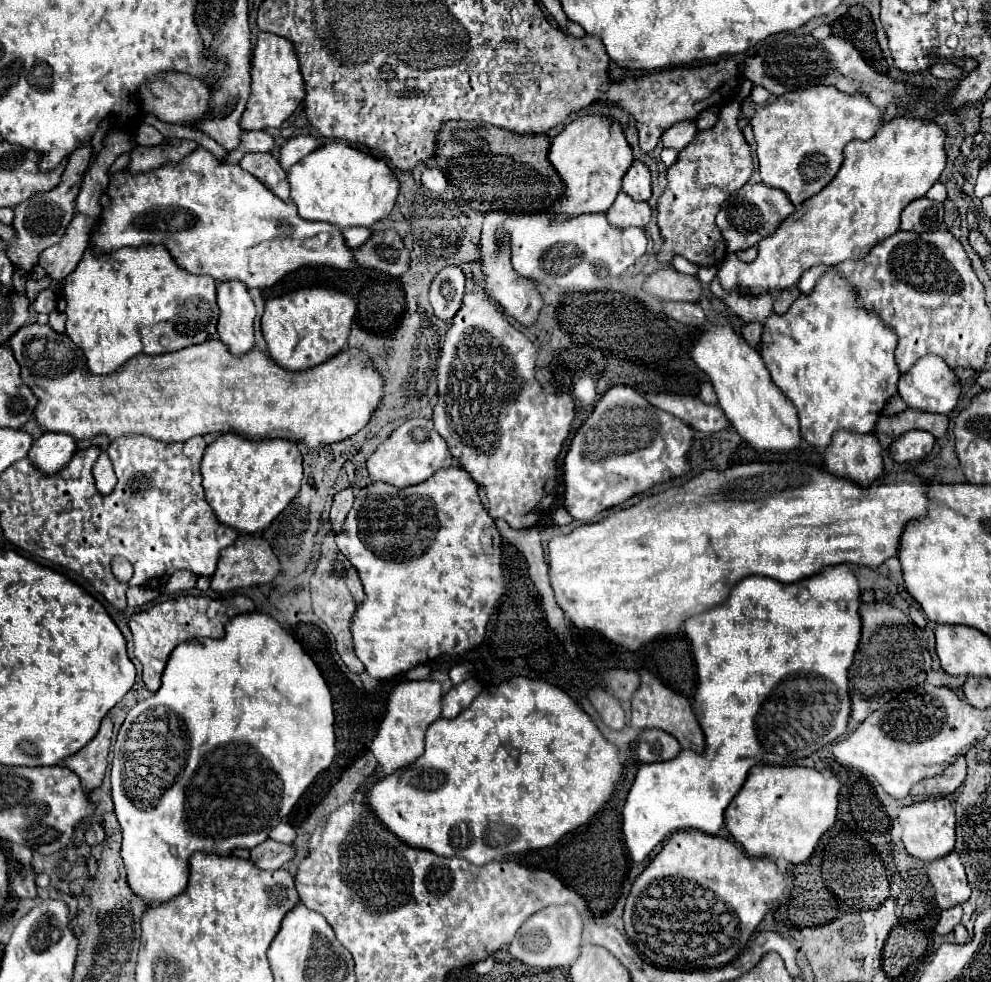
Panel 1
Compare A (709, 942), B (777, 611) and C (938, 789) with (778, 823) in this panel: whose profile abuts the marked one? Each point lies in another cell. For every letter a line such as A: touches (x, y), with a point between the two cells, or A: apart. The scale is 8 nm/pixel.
A: touches (751, 855)
B: touches (740, 789)
C: apart

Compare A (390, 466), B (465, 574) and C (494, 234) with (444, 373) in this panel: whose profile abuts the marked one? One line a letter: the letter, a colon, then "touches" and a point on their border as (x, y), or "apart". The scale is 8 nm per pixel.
A: touches (444, 439)
B: touches (467, 473)
C: touches (493, 303)

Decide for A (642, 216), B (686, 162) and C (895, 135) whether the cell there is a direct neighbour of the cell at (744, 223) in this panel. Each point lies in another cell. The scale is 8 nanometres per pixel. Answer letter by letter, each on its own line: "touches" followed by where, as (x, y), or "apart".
A: apart
B: touches (728, 197)
C: touches (778, 226)

